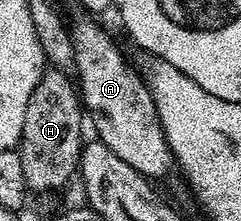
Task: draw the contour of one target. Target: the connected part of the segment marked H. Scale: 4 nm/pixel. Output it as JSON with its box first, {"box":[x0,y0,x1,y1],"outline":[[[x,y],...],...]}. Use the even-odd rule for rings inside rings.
{"box":[18,68,86,194],"outline":[[[45,68],[26,103],[18,152],[22,159],[22,175],[26,175],[26,183],[33,194],[52,193],[78,173],[86,113],[77,86],[68,76],[63,69]]]}

